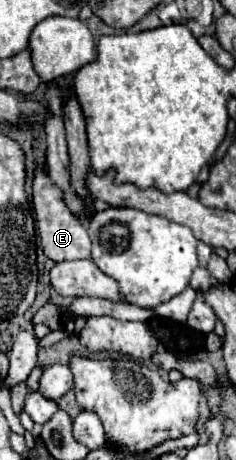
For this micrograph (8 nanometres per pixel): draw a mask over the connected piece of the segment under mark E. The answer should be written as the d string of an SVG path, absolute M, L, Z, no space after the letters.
M36 168L34 170L32 204L34 204L34 212L36 212L36 226L38 226L38 234L40 234L44 256L48 256L54 262L90 258L88 232L86 232L86 228L82 228L82 222L66 206L64 192L62 192L62 188L58 188L54 184L54 180L48 174L48 168Z

